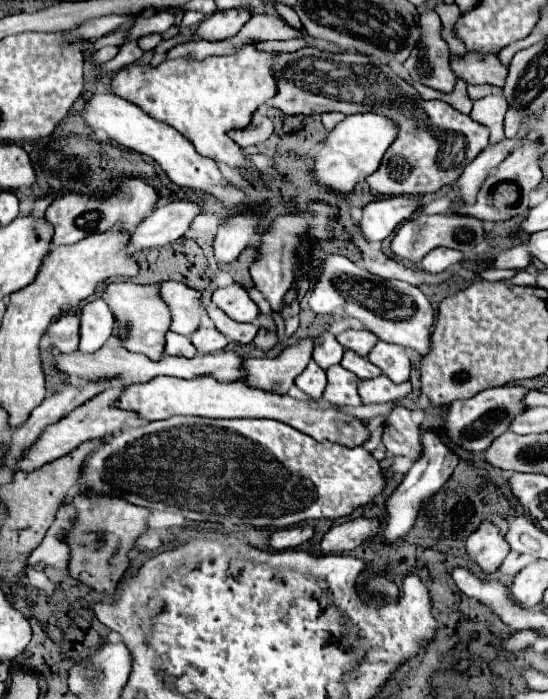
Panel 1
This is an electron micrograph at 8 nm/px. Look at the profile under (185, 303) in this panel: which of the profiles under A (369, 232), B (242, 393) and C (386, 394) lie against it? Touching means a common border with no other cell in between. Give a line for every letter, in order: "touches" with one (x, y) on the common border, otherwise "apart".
A: apart
B: apart
C: apart

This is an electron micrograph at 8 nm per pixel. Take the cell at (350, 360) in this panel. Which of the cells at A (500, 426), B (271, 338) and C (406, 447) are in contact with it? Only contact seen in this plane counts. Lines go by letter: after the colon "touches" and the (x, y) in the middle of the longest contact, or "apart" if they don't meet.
A: apart
B: apart
C: apart

